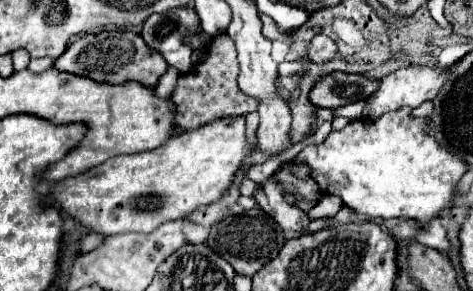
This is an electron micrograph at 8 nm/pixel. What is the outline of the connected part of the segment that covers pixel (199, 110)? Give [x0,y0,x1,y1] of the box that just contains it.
[170,33,258,129]

